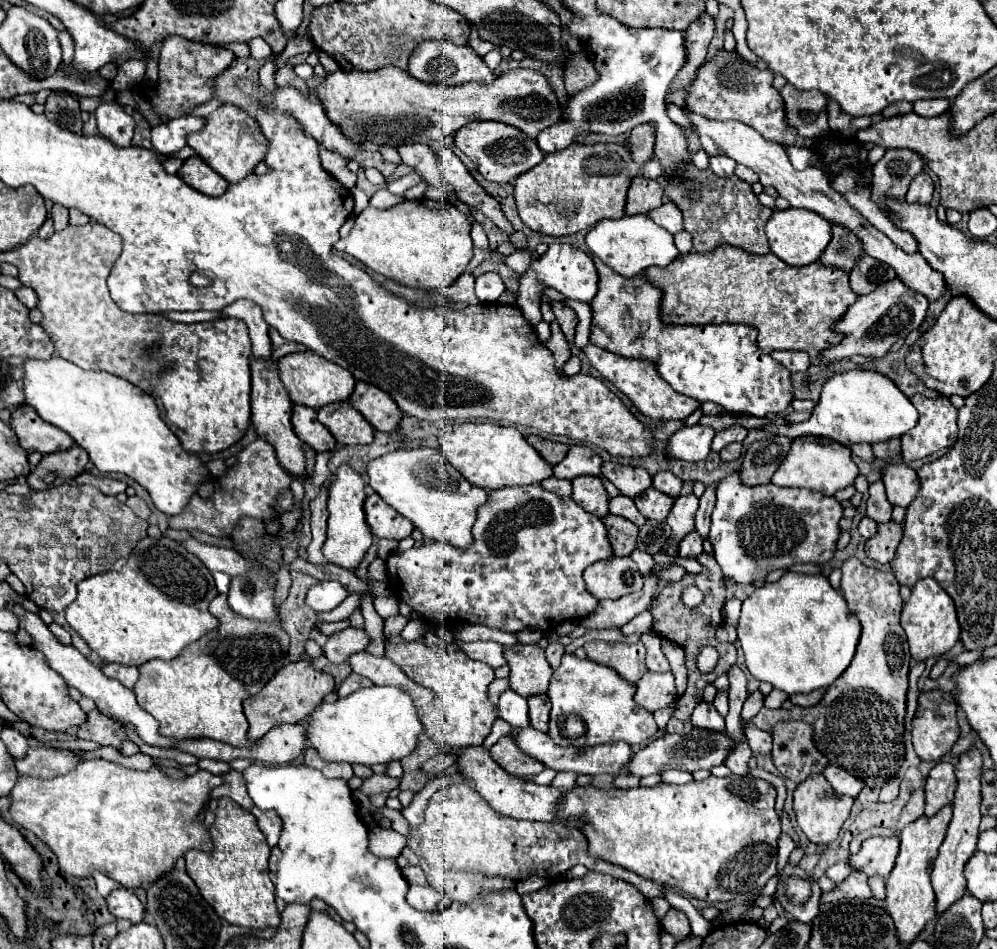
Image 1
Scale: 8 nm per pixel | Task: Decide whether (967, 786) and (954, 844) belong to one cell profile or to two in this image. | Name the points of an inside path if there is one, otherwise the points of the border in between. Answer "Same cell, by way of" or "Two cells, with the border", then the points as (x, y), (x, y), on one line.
Same cell, by way of (959, 815)

